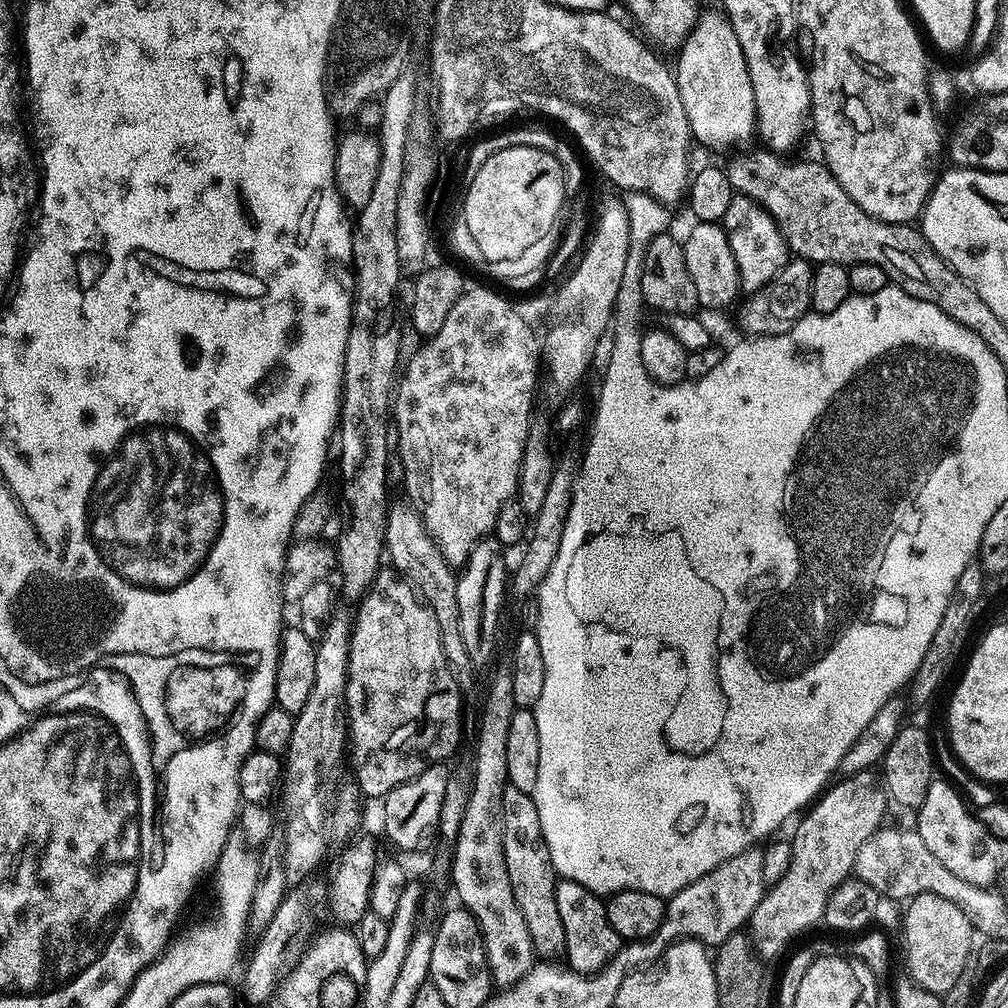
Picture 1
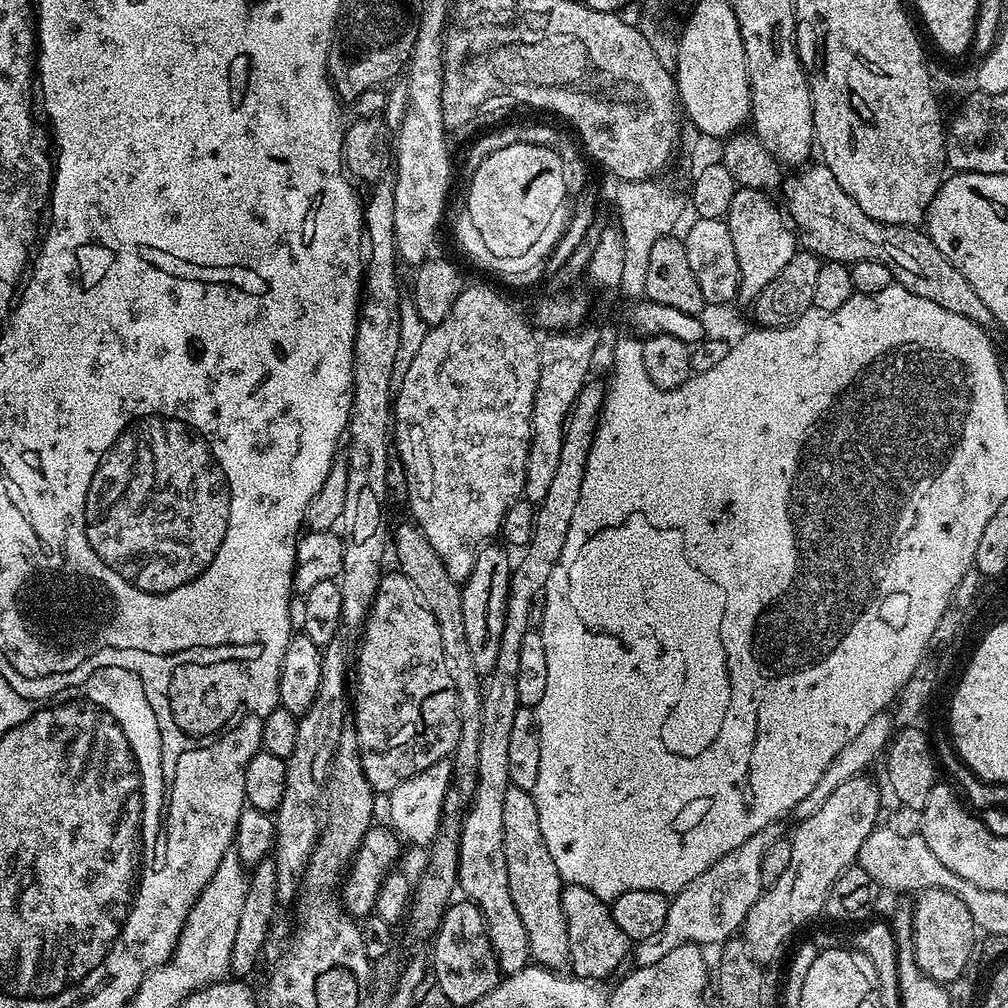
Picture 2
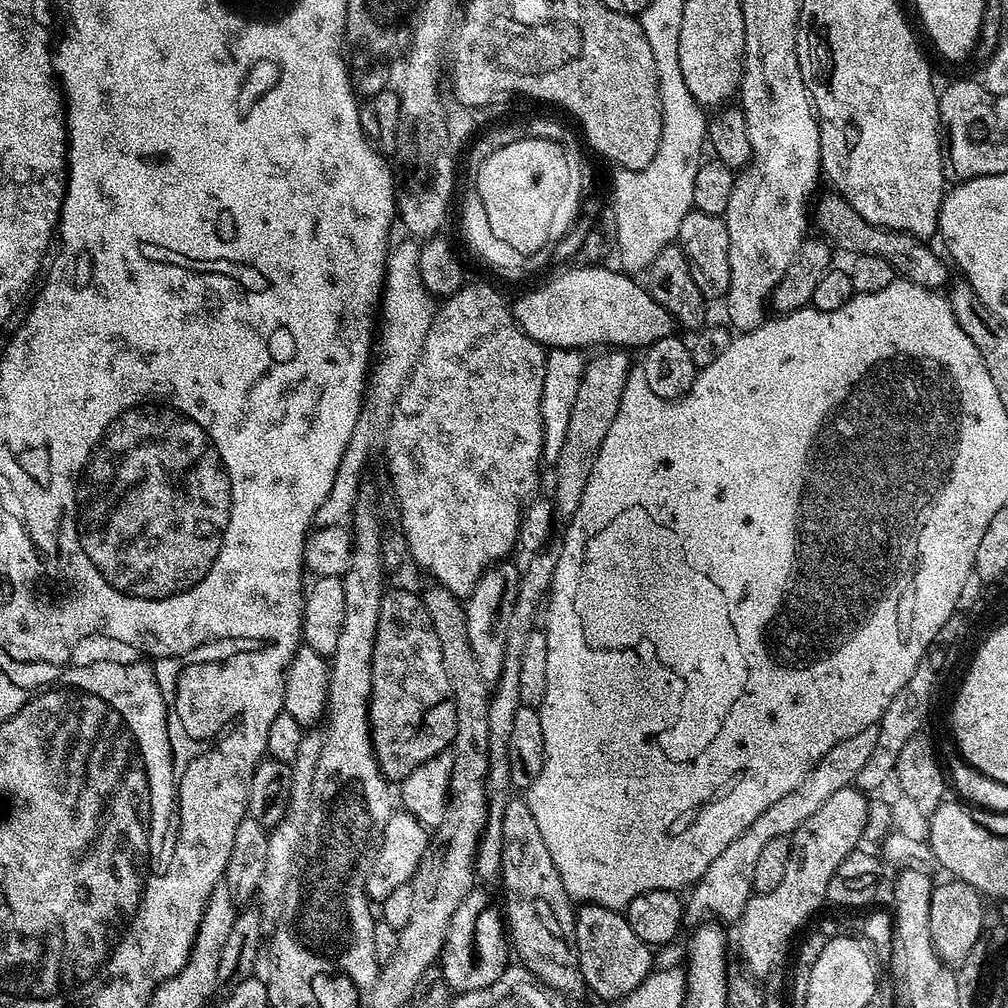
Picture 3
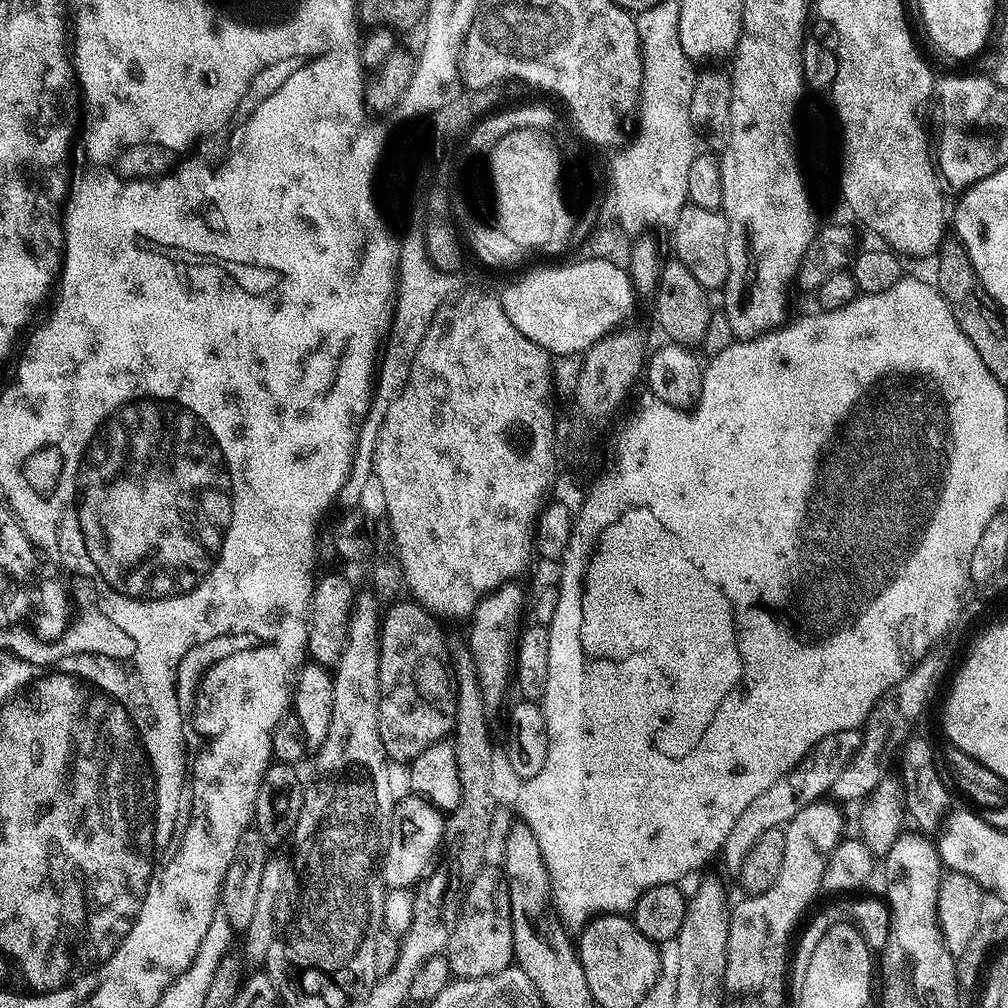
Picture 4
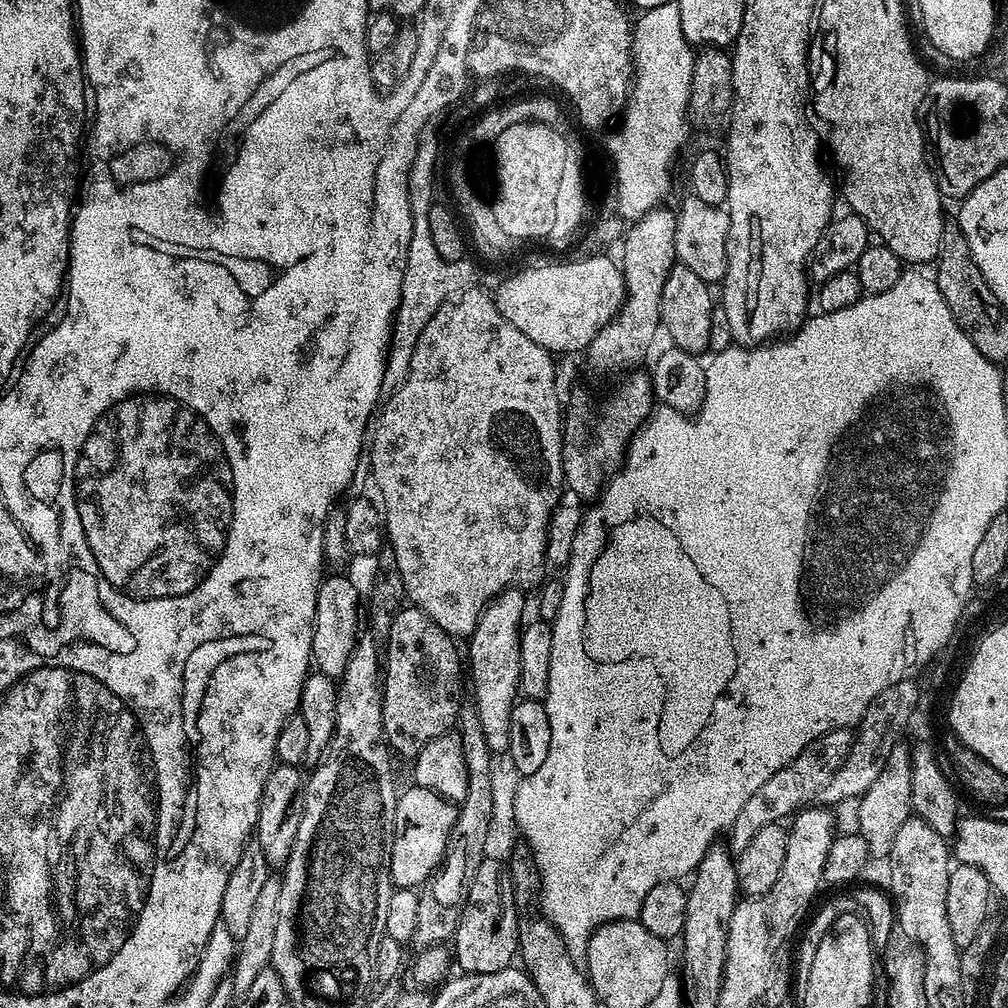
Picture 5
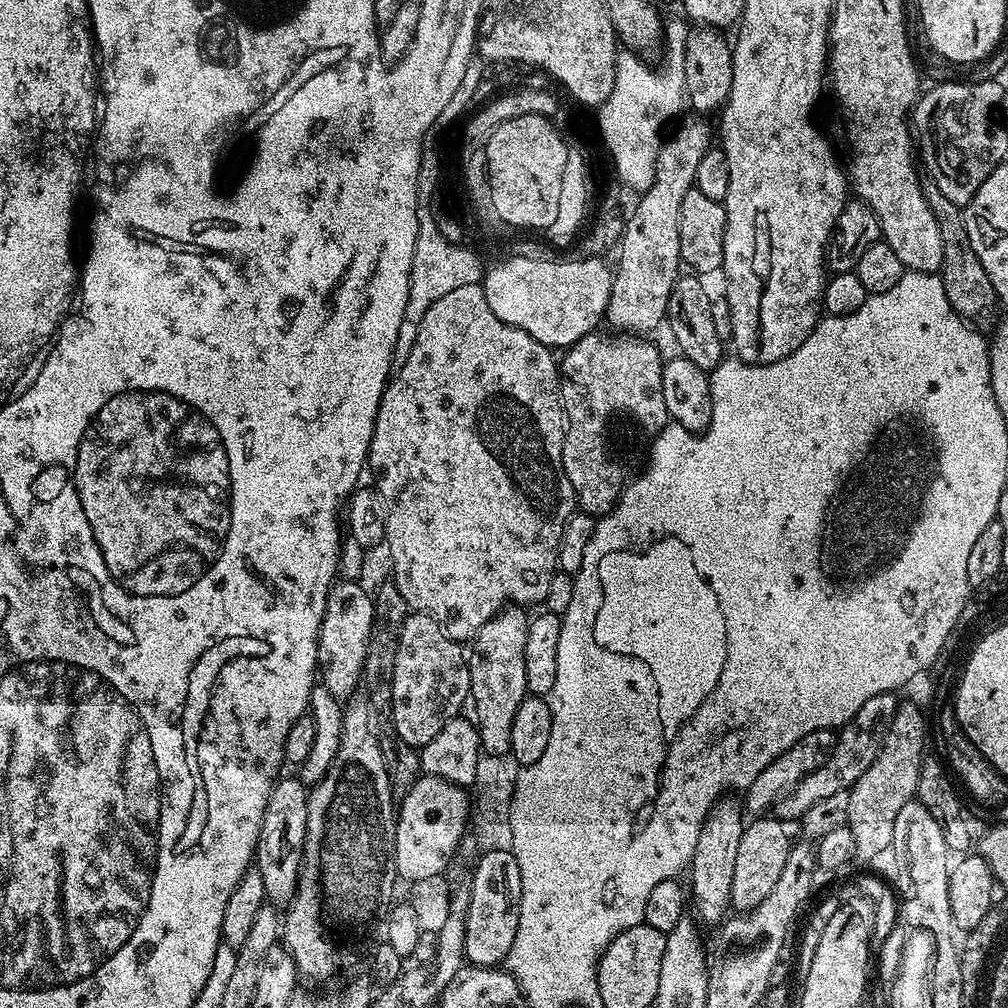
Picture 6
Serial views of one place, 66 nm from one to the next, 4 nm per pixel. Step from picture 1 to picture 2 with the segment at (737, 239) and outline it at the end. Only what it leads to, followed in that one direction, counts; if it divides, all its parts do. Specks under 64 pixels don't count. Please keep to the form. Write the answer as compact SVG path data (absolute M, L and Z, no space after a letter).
M737 187L734 194L734 202L730 202L730 210L727 214L728 229L734 238L734 254L738 254L738 274L740 275L739 303L751 305L759 296L764 295L766 286L776 280L778 270L790 262L790 258L798 251L798 241L786 219L785 213L771 200L767 191L758 188Z

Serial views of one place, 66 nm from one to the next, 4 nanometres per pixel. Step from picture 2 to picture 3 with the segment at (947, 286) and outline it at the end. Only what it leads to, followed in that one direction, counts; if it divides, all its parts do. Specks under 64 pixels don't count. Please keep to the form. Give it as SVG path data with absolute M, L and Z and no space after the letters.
M831 195L815 201L814 224L815 227L817 224L825 232L821 233L839 251L841 248L844 252L852 252L851 254L886 258L890 262L890 266L896 269L903 279L923 284L926 288L940 290L949 283L950 275L948 276L947 266L924 245L927 243L922 242L921 237L912 236L908 232L891 232L889 228L875 228L872 224L867 224L862 218L862 214L858 214L858 210L851 208L843 196Z

